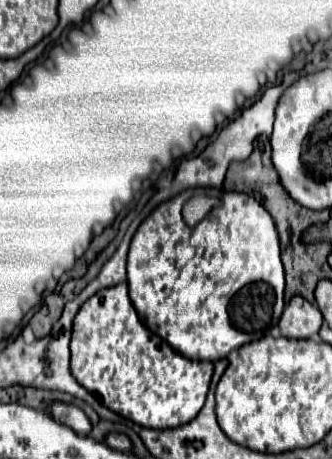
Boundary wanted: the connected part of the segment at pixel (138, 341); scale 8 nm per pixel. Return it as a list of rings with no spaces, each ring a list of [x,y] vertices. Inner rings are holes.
[[[119,283],[115,287],[101,289],[91,299],[87,299],[85,305],[79,309],[73,321],[73,335],[71,335],[71,373],[89,393],[99,397],[99,401],[113,413],[119,413],[143,427],[153,427],[153,429],[179,427],[191,421],[203,407],[213,375],[213,363],[191,361],[177,353],[169,353],[171,357],[167,357],[167,353],[161,353],[165,351],[161,343],[165,341],[161,337],[155,337],[155,333],[151,333],[147,325],[139,321],[139,315],[129,299],[127,283]]]

